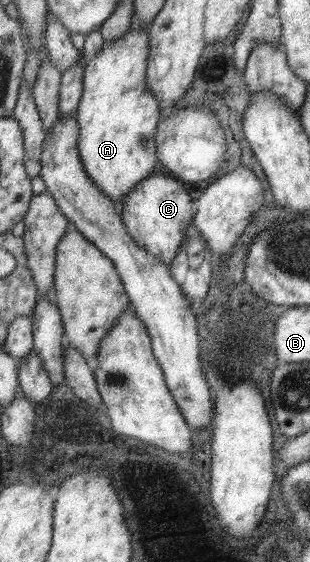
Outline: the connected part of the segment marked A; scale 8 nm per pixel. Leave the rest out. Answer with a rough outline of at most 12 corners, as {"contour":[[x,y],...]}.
{"contour":[[149,28],[85,61],[85,173],[120,209],[160,169]]}

